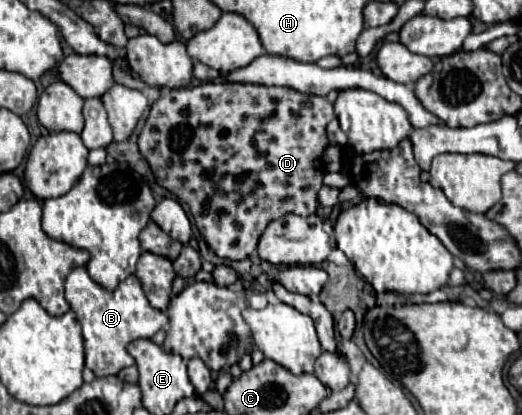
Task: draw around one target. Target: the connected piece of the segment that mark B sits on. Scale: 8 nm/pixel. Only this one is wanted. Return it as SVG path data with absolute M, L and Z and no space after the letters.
M75 267L65 281L65 297L83 327L85 365L95 373L95 377L117 375L123 367L133 365L135 359L125 351L127 345L135 339L153 337L169 321L165 313L149 305L135 275L129 275L125 281L121 281L117 289L107 291L89 277L85 267Z

